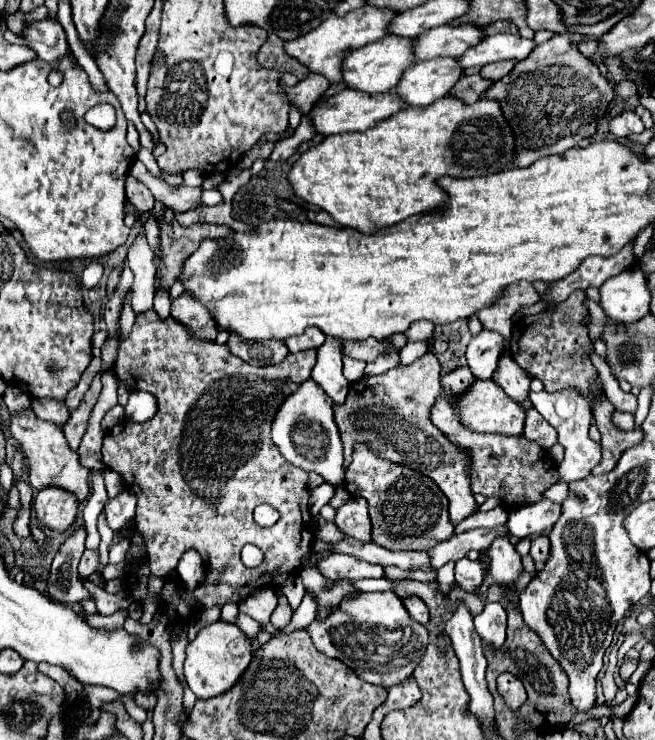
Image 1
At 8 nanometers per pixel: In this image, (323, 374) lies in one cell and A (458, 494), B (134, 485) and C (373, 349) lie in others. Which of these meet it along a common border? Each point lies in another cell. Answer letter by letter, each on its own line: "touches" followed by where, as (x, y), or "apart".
A: touches (345, 398)
B: touches (315, 363)
C: touches (340, 348)

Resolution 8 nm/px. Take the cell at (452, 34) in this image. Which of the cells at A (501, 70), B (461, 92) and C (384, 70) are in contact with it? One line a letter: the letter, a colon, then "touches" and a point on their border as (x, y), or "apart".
A: apart
B: apart
C: touches (412, 50)

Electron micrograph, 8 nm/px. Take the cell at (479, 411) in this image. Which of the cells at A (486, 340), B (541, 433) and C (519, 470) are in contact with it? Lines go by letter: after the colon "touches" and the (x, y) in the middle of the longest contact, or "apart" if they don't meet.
A: touches (483, 378)
B: touches (524, 421)
C: touches (460, 420)

